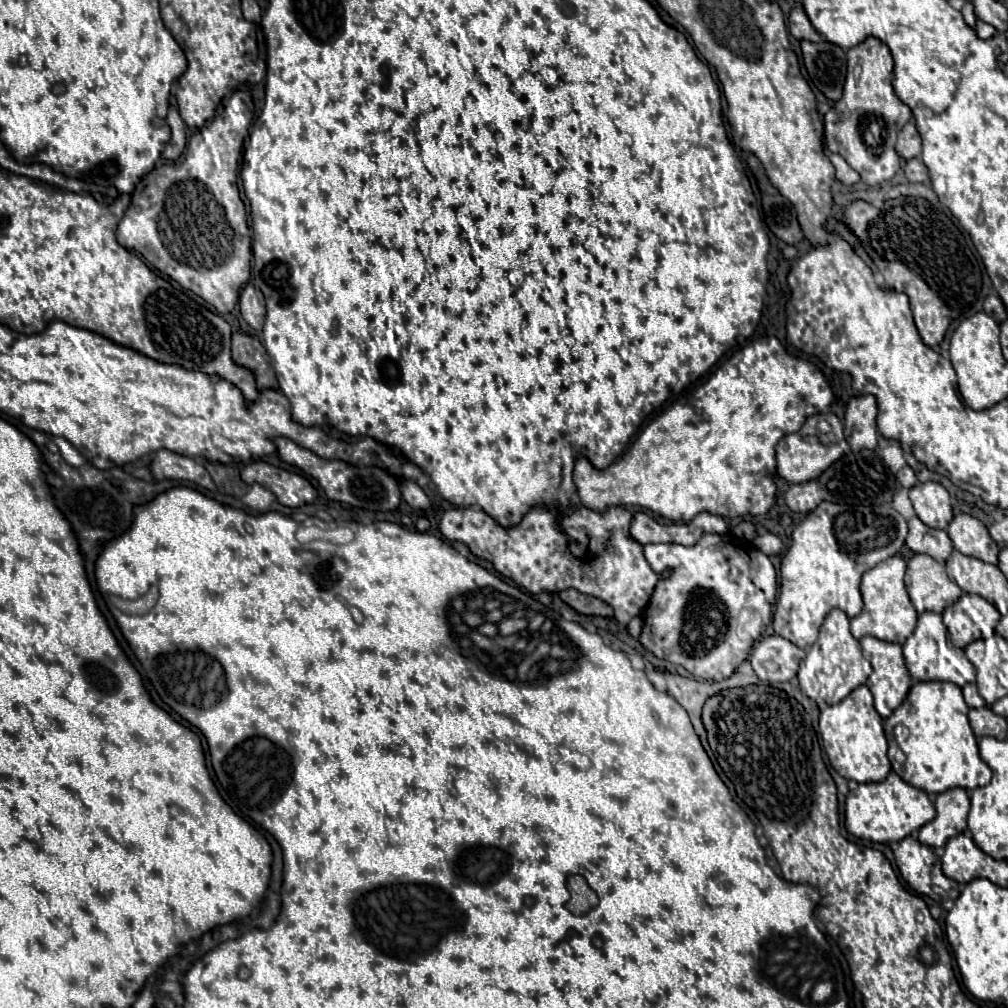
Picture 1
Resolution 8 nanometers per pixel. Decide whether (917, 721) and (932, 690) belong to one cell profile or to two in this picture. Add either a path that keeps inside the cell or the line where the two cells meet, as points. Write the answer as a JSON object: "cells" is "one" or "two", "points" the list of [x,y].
{"cells":"one","points":[[927,706]]}

